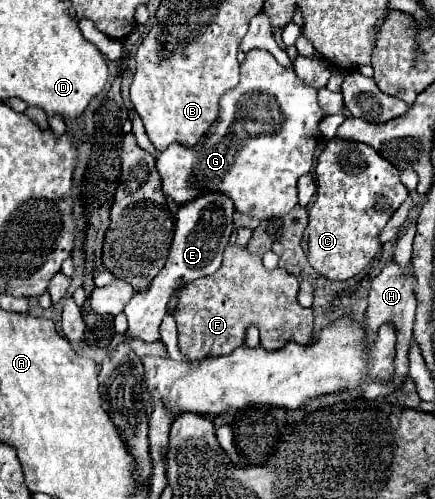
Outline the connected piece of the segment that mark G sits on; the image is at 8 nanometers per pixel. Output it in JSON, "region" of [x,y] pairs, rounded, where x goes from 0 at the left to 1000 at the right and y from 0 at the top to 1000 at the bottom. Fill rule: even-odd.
{"region":[[[575,100],[552,128],[552,168],[506,196],[506,228],[469,281],[446,297],[395,289],[363,309],[372,385],[409,409],[428,409],[464,385],[497,381],[524,389],[543,421],[561,429],[589,437],[653,433],[685,409],[685,357],[717,337],[740,236],[726,180],[703,176],[676,140],[648,136],[616,104]],[[579,253],[598,253],[598,261],[579,261]]]}

